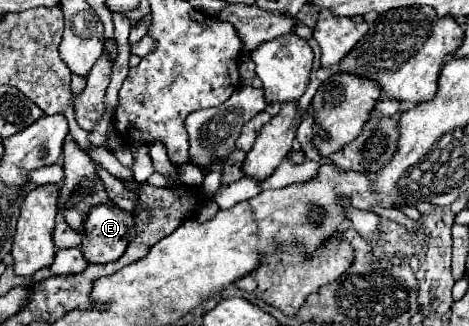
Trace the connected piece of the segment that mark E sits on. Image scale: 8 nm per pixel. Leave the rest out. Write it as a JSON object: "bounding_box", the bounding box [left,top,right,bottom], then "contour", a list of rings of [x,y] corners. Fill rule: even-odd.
{"bounding_box":[81,203,135,263],"contour":[[[113,203],[97,205],[85,219],[81,253],[89,263],[117,261],[135,235],[135,219]]]}

